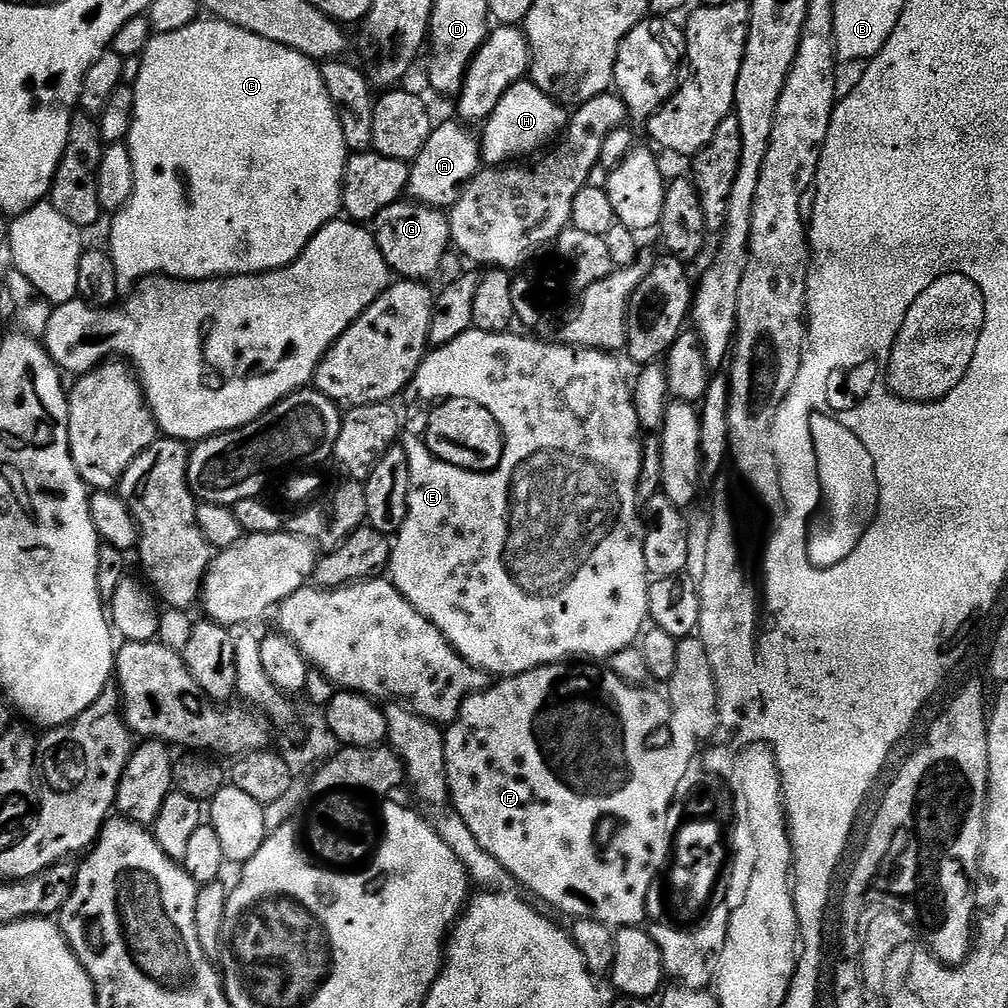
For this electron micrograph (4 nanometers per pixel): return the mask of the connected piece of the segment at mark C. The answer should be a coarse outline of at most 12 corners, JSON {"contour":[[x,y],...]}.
{"contour":[[139,57],[121,281],[277,272],[342,212],[317,61]]}

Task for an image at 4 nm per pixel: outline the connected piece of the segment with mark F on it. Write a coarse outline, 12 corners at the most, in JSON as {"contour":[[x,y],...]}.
{"contour":[[588,662],[468,696],[450,804],[550,907],[644,924],[698,737]]}

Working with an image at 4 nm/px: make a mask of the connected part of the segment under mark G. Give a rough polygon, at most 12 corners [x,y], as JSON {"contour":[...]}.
{"contour":[[415,202],[386,206],[374,235],[397,277],[439,270],[452,222]]}

